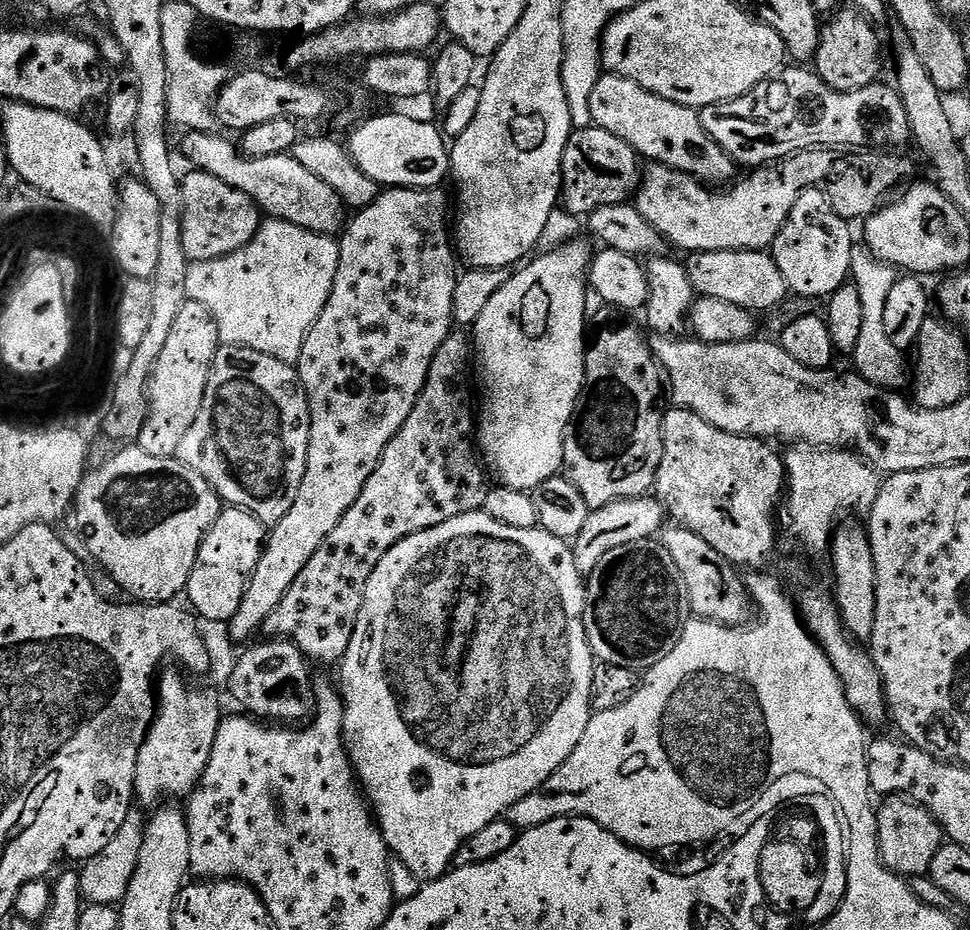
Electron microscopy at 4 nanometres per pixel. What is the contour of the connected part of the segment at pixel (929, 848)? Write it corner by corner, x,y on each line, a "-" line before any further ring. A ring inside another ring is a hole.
890,796
881,799
879,803
876,808
876,843
878,845
879,860
901,878
925,875
930,862
934,862
934,854
938,854
940,845
945,843
944,829
923,806
903,796

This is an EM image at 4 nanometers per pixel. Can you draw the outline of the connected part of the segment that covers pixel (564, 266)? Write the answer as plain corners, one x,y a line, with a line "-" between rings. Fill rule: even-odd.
572,240
537,260
529,259
523,266
517,267
512,277
490,298
486,310
477,318
474,325
474,368
480,371
480,396
484,399
484,405
478,408
478,451
486,465
487,471
496,476
505,488
522,490
531,493
537,490
548,479
561,475
564,468
564,436
568,432
568,425
572,422
572,415
576,412
576,401
580,393
584,391
584,349
586,347
586,336
584,340
584,307
588,300
584,295
589,295
590,285
588,282
588,265
592,263
593,249
588,249
580,240

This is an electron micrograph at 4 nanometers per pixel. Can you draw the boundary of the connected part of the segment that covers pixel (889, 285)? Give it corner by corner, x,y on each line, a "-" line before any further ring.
867,246
853,247
852,263
858,266
858,272
860,268
858,287
862,294
862,334
858,338
854,353
854,359
856,359
856,364
854,364
855,371
859,372
861,376
865,376
868,380
875,380
876,383
883,384
885,388
893,390
903,389
906,384
906,376
904,380
905,353
901,349
896,348
894,342
890,342
890,337
886,334
886,326
882,315
886,311
886,297
889,296
890,290
894,287
894,282
898,279
897,269
893,268
891,264
885,264
884,261
879,260

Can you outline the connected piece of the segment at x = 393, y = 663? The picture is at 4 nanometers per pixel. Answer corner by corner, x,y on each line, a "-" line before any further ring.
482,510
462,514
458,518
450,518
450,522
442,522
430,530
422,530
418,534
407,536
405,540
398,542
384,555
382,562
378,562
378,566
374,566
374,574
370,574
370,582
366,582
366,594
362,602
362,610
358,614
358,622
354,626
354,634
350,638
350,646
346,650
344,659
338,665
338,671
340,671
338,688
344,697
344,747
348,749
348,759
352,761
359,783
370,801
371,811
374,813
376,823
380,825
380,833
384,836
389,853
395,859
403,862
416,875
417,880
427,882
445,876
453,867
458,850
467,840
474,838
474,834
478,834
478,830
490,826
490,822
501,819
507,813
508,808
514,806
514,802
526,798
526,794
534,794
534,790
542,787
550,778
550,774
554,774
554,770
558,770
558,766
562,766
562,762
566,762
566,758
570,758
570,754
574,754
574,746
578,746
578,742
582,742
582,734
586,734
586,726
590,726
594,715
590,682
594,678
594,670
597,665
597,661
590,650
590,642
586,638
586,626
584,625
585,587
585,577
581,576
578,566
574,562
572,544
567,539
555,537
554,534
548,533
541,526
527,528
526,530
506,526
502,522
490,518

